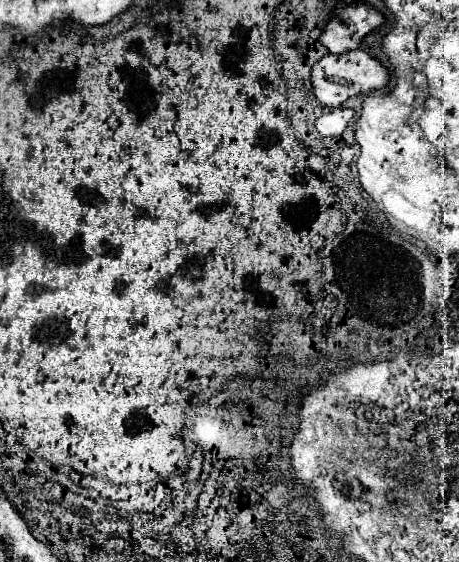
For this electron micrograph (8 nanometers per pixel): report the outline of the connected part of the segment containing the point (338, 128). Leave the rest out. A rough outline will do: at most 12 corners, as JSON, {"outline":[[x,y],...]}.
{"outline":[[332,109],[316,119],[324,137],[344,133],[352,109]]}

